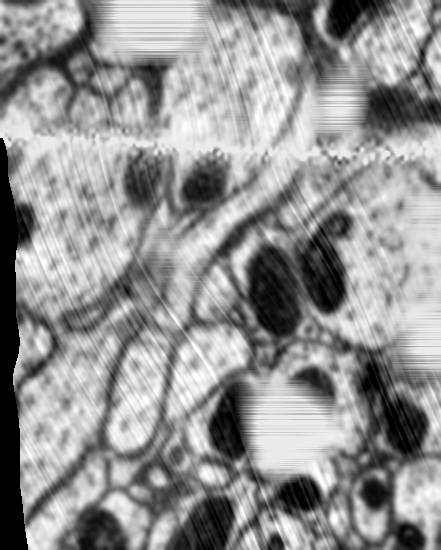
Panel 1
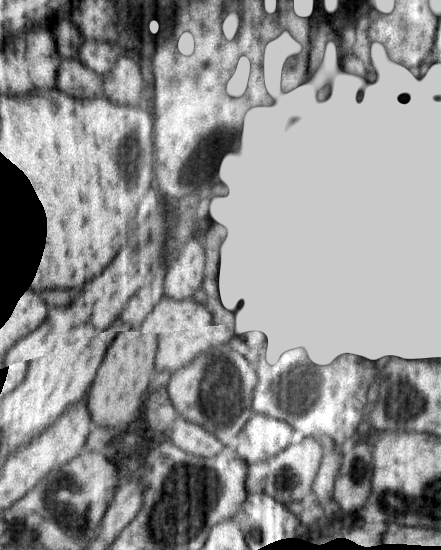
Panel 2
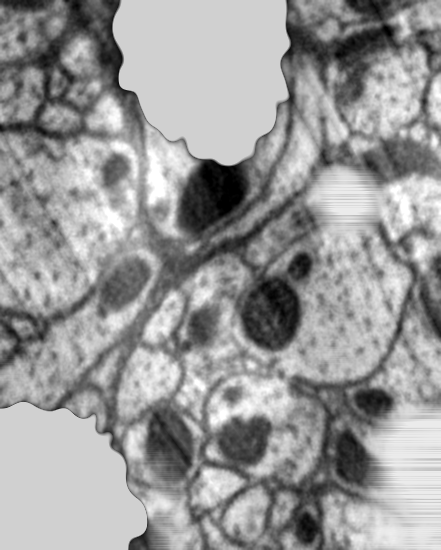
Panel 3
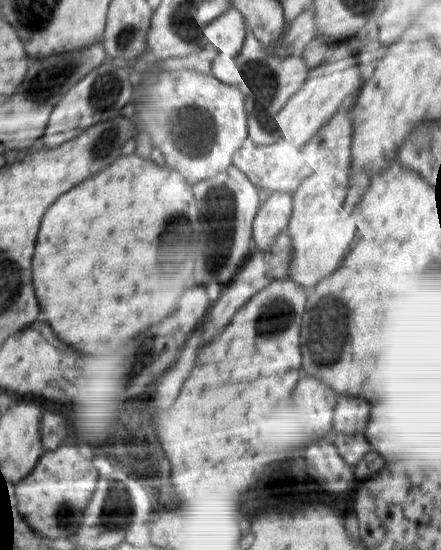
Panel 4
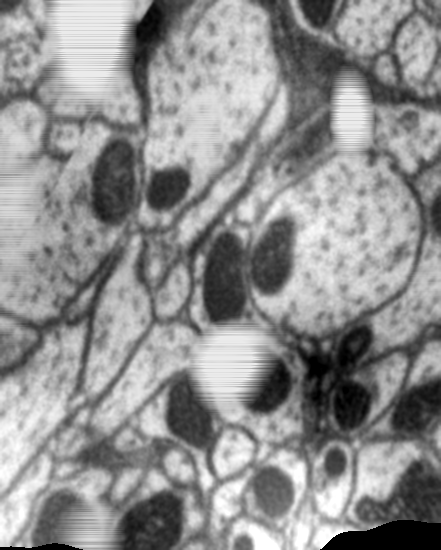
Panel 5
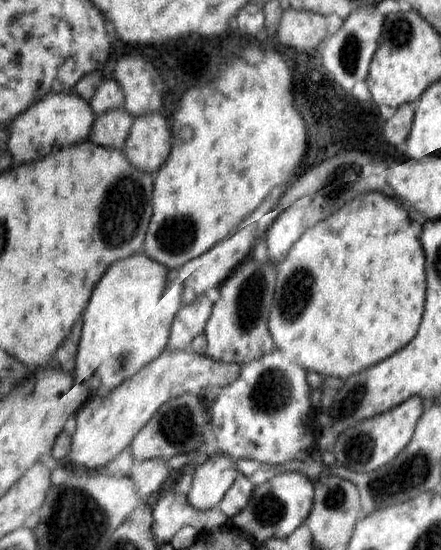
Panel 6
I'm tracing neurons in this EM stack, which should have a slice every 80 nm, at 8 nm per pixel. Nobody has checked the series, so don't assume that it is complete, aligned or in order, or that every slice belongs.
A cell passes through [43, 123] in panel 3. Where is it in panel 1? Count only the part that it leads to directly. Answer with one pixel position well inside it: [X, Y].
[87, 108]

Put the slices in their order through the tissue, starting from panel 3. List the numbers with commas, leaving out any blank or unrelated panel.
3, 2, 1, 5, 4, 6

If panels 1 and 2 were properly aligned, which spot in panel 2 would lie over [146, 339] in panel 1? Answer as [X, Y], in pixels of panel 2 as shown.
[122, 321]

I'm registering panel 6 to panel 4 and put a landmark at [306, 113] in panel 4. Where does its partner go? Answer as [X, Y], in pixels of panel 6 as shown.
[133, 398]

